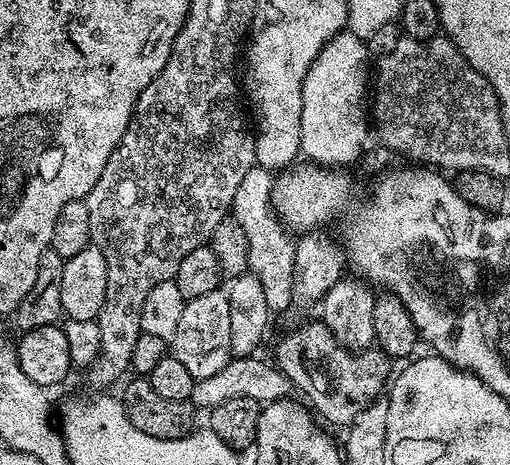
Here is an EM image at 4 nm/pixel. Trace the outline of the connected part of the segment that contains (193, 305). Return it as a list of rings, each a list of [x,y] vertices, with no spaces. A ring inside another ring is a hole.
[[[219,288],[208,295],[200,295],[200,299],[187,301],[184,315],[180,315],[180,323],[176,327],[176,335],[168,343],[172,355],[180,359],[180,363],[184,363],[188,375],[192,375],[195,381],[203,381],[208,379],[208,375],[216,375],[216,371],[229,363],[232,356],[232,311],[230,297],[224,293]]]

